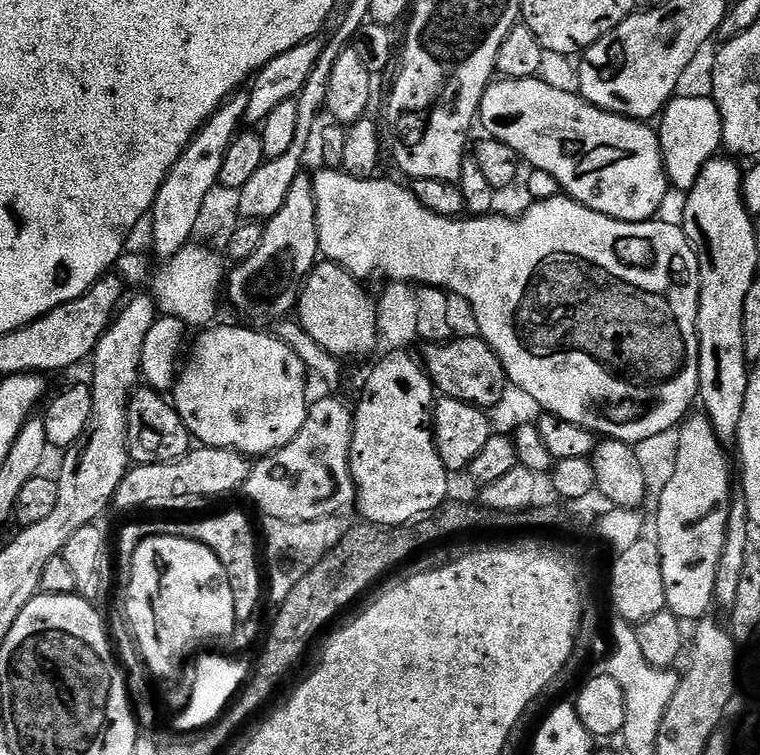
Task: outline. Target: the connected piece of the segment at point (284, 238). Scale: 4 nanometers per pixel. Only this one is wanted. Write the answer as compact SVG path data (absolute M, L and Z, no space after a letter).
M302 174L294 178L290 194L282 202L282 210L267 221L262 238L262 246L250 254L250 258L239 261L236 268L226 276L226 298L244 316L252 320L283 321L288 311L295 309L300 302L300 293L308 275L318 263L321 255L320 235L316 221L316 195L312 176Z

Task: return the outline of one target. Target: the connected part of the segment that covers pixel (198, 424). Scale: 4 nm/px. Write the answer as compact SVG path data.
M209 327L199 334L200 341L192 348L192 357L188 360L188 365L181 367L178 372L178 379L170 392L170 400L174 405L176 413L182 418L182 422L188 427L193 437L205 448L232 448L236 452L242 452L249 458L259 458L268 456L271 452L276 452L282 446L286 446L302 430L302 426L308 417L310 407L310 395L308 396L308 380L310 373L305 368L302 358L298 353L290 348L279 335L268 332L255 332L252 328L216 328Z

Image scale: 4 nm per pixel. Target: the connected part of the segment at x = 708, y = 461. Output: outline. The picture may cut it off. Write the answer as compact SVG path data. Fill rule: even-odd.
M689 415L679 425L674 476L655 501L658 506L657 520L661 534L659 546L662 554L662 582L666 585L666 608L681 622L699 622L711 613L708 611L713 611L714 574L718 574L718 562L722 558L722 546L726 542L728 508L732 505L734 495L732 472L728 469L728 456L724 453L725 445L716 435L707 415L699 415Z

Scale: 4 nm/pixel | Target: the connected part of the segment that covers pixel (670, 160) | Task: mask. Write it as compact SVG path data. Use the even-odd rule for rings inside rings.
M675 95L659 117L658 135L669 185L686 194L697 181L702 166L713 159L723 145L721 112L710 96Z

